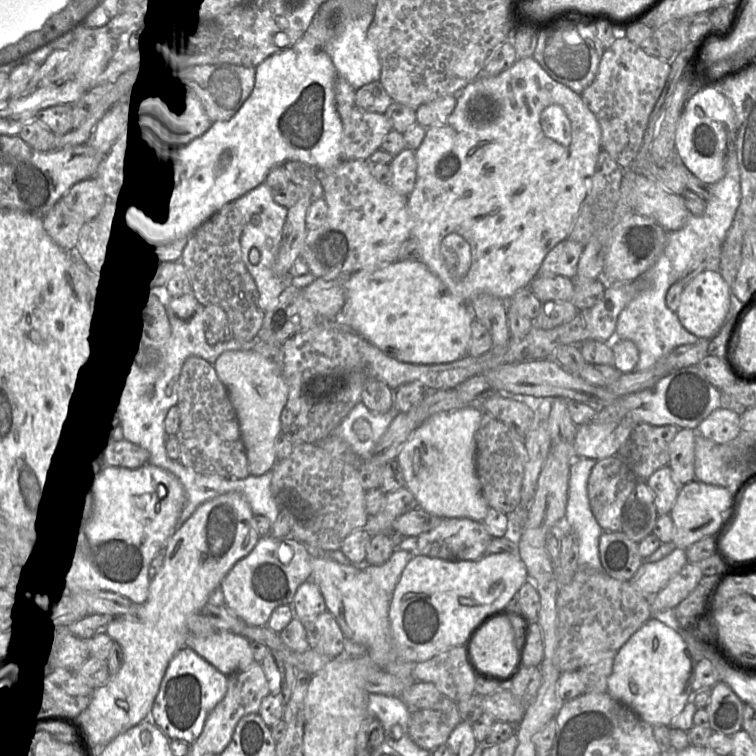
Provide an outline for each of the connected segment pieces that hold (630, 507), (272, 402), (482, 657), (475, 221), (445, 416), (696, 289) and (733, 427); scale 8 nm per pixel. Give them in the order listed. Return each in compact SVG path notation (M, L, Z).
M638 479L623 506L621 530L639 544L652 532L657 518L654 495L646 481Z
M250 349L227 350L217 358L213 366L236 412L250 474L260 476L271 471L278 460L275 442L281 433L280 416L289 393L278 364Z
M505 617L486 624L471 643L471 657L485 675L509 675L516 663L513 628Z
M532 57L516 60L510 68L497 76L478 77L453 96L456 96L456 106L452 114L444 123L427 128L421 145L415 151L417 179L408 196L411 238L420 246L421 261L456 297L468 304L478 293L488 293L502 300L509 300L518 290L528 288L549 251L568 238L589 191L590 179L602 151L601 128L581 95L553 80Z
M464 407L438 412L423 421L401 447L397 460L406 486L421 509L441 518L469 518L483 522L490 509L476 470L475 434L483 410Z
M705 269L694 277L681 293L676 310L683 327L699 339L712 339L721 330L730 310L729 287L718 270Z
M720 407L705 418L696 431L717 444L728 443L742 432L740 414L735 410Z

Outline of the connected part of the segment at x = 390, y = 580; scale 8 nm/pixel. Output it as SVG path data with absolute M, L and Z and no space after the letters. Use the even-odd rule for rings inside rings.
M395 549L390 559L383 565L367 565L365 568L360 569L367 572L375 583L389 594L391 602L395 587L399 582L405 567L413 557L414 554L412 552Z

